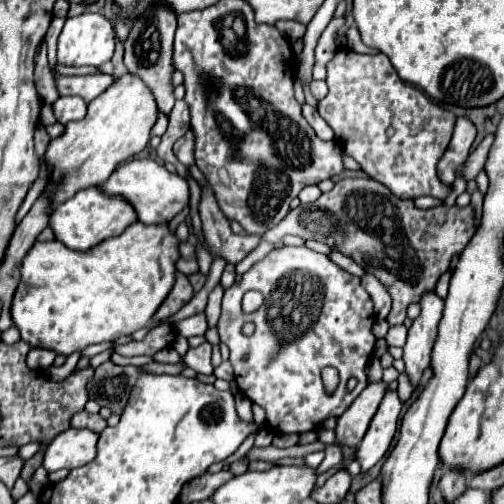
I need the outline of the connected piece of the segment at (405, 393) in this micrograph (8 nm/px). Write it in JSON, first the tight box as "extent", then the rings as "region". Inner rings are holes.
{"extent":[397,374,413,404],"region":[[[401,374],[397,382],[399,382],[399,388],[397,388],[397,394],[399,394],[399,400],[401,400],[401,404],[405,404],[405,402],[407,402],[409,398],[411,398],[411,394],[413,394],[411,390],[413,390],[413,388],[411,388],[409,380],[405,378],[405,374]]]}

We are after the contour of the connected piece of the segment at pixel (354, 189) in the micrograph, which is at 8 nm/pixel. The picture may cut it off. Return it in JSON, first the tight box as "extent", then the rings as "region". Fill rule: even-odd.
{"extent":[283,178,475,322],"region":[[[343,178],[331,192],[321,194],[317,202],[301,204],[283,220],[283,234],[293,234],[303,240],[317,240],[331,250],[351,256],[365,272],[371,272],[391,294],[393,308],[387,322],[403,322],[407,306],[419,302],[427,288],[435,288],[437,280],[449,268],[453,256],[473,238],[475,210],[473,206],[435,206],[421,210],[413,200],[401,200],[373,178]]]}

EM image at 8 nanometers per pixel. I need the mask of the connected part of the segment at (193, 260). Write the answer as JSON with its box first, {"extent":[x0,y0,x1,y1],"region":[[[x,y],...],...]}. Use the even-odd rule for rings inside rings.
{"extent":[177,240,199,276],"region":[[[189,240],[183,242],[179,246],[179,250],[181,250],[181,258],[177,262],[177,270],[183,272],[185,276],[189,276],[193,272],[199,272],[199,264],[197,264],[197,256],[195,256],[195,242],[193,244]]]}

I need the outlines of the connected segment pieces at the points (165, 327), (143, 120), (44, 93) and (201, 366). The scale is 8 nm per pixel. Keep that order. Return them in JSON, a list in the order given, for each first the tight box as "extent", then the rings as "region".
[{"extent":[115,324,175,356],"region":[[[161,324],[153,328],[141,342],[129,342],[129,344],[115,344],[115,352],[123,356],[139,356],[147,354],[153,356],[155,352],[171,346],[175,340],[175,330],[169,324]]]},{"extent":[45,74,157,206],"region":[[[123,74],[103,94],[99,94],[87,110],[87,116],[65,126],[65,134],[51,140],[45,162],[53,166],[53,176],[47,188],[53,188],[53,206],[71,198],[77,190],[103,184],[111,172],[131,156],[139,154],[151,138],[151,128],[157,122],[157,104],[151,88],[135,74]]]},{"extent":[35,42,59,104],"region":[[[45,42],[39,44],[37,56],[35,56],[35,86],[37,86],[37,92],[45,104],[53,104],[59,98],[59,90],[55,86],[55,76],[47,62]]]},{"extent":[181,342,213,374],"region":[[[203,342],[197,348],[189,348],[187,354],[181,358],[185,366],[197,370],[199,374],[213,374],[213,364],[211,364],[211,344]]]}]

